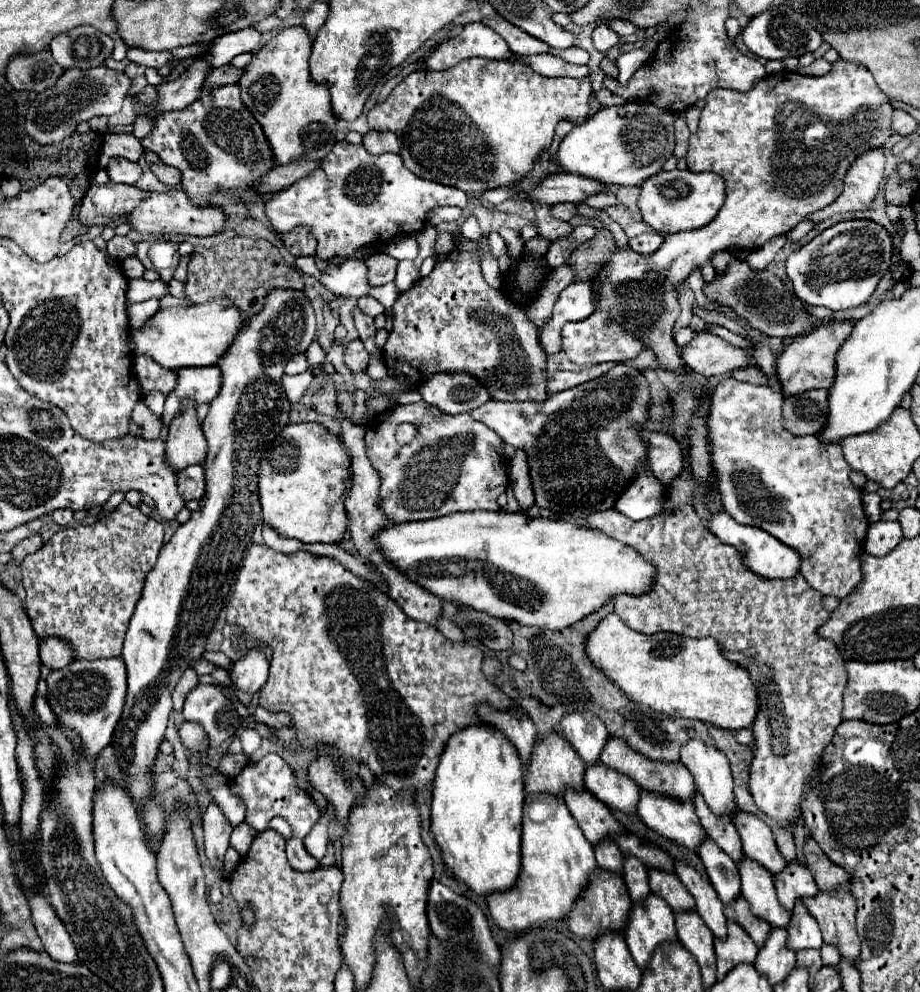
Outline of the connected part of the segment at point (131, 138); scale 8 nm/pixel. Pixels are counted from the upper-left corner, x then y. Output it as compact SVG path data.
M107 133L103 147L101 147L101 165L107 165L111 157L125 157L129 161L139 161L139 157L145 153L145 147L135 135L117 135Z

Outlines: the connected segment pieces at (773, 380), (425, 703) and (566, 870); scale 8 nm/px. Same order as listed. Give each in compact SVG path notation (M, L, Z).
M743 323L743 327L745 327L745 331L747 331L747 333L759 343L759 347L753 349L753 355L755 355L755 363L757 363L757 367L763 369L763 371L769 375L769 387L775 389L775 391L781 391L779 381L777 381L777 377L775 377L775 369L773 369L773 365L775 365L777 355L779 355L781 349L783 349L783 343L781 343L779 339L771 339L771 337L765 337L765 335L757 333L757 331L751 329L747 323Z
M253 545L247 551L245 559L242 560L237 573L235 573L235 578L235 591L233 591L229 605L227 605L227 623L241 625L247 631L247 637L251 637L257 645L269 645L273 649L269 679L267 679L265 687L259 691L259 705L263 705L269 711L287 711L289 715L293 715L295 733L301 743L301 749L305 749L305 751L319 751L321 745L333 745L335 751L339 751L339 755L343 759L355 759L357 763L369 765L371 773L375 777L379 777L383 783L387 783L389 787L393 787L395 791L411 789L419 795L421 789L431 789L431 783L435 779L435 769L437 769L437 763L439 763L439 757L445 749L447 739L455 731L463 729L465 725L473 725L473 723L481 721L475 715L475 705L479 701L487 701L489 705L499 707L499 709L509 707L513 703L503 691L499 691L483 675L483 671L481 671L483 651L479 647L475 647L473 643L467 643L467 641L453 643L453 641L445 639L433 625L429 627L419 621L411 621L411 617L407 617L403 613L403 609L399 609L399 605L395 605L395 601L389 595L379 591L369 581L359 579L353 571L349 571L345 565L341 565L335 559L313 555L309 551L279 553L267 545Z
M537 793L535 797L527 795L523 807L521 873L509 891L487 895L489 913L501 929L513 933L563 919L571 911L575 897L585 889L593 869L597 869L593 845L583 837L571 813L567 813L565 801L549 793Z

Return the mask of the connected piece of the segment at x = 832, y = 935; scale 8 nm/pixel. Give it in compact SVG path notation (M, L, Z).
M839 889L839 893L819 891L815 897L803 897L801 901L809 915L819 923L823 931L823 941L831 943L845 955L851 963L859 955L859 937L855 931L855 897L849 889Z

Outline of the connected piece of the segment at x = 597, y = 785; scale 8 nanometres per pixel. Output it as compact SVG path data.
M601 761L599 765L587 765L585 787L607 807L621 809L625 813L637 811L639 789L635 789L635 781L631 781L631 777L623 777L623 773L611 773L611 769Z

